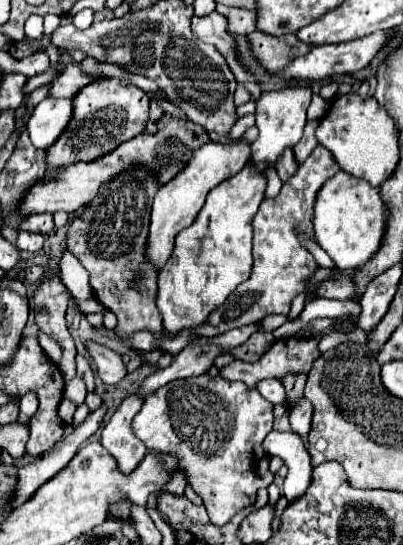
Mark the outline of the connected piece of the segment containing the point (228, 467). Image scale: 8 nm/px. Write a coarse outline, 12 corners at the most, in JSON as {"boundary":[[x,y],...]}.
{"boundary":[[217,377],[167,383],[133,433],[179,457],[213,523],[273,483],[273,405]]}

